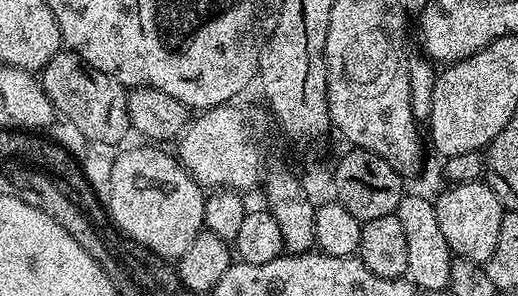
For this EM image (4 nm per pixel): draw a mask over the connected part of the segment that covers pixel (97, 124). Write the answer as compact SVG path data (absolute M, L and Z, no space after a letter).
M71 51L56 53L54 59L50 59L50 63L46 63L46 67L39 70L38 76L42 91L46 91L46 99L50 99L57 114L63 120L74 123L87 138L119 146L120 140L126 135L129 136L132 127L128 110L129 90L122 83L118 83L118 79L110 79L110 75L102 75L102 71L90 67L77 53Z

